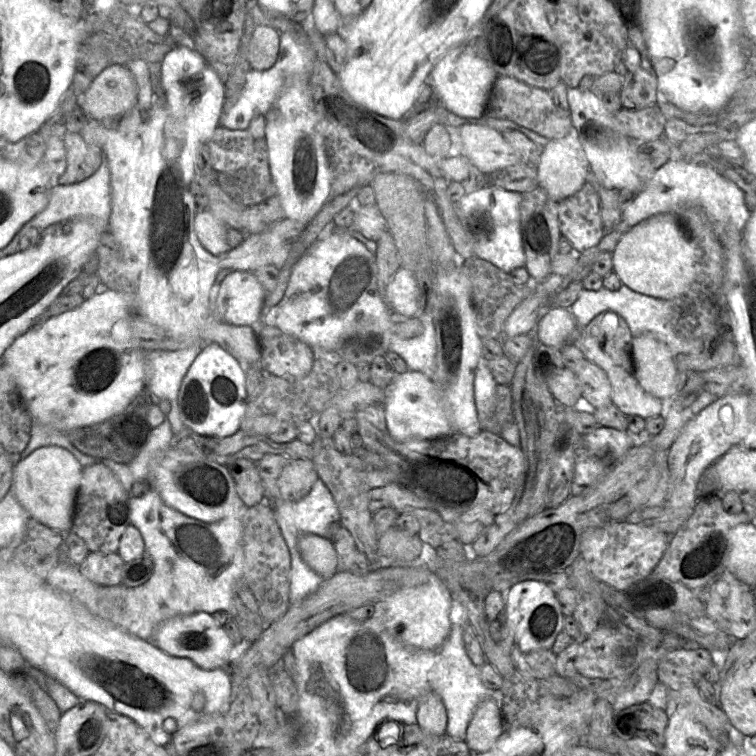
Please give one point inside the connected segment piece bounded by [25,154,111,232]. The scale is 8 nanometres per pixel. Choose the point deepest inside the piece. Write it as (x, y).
(90, 199)

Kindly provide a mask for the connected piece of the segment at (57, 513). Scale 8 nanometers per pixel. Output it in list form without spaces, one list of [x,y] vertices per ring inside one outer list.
[[[59,446],[38,448],[14,464],[10,491],[30,518],[65,534],[72,531],[82,471],[83,467],[68,450]]]

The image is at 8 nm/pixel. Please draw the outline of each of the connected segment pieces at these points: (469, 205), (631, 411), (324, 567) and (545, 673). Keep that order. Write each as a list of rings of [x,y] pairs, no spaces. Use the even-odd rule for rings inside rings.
[[[485,186],[467,193],[455,204],[455,211],[465,229],[473,238],[473,250],[501,270],[510,272],[526,265],[520,228],[520,205],[522,193],[496,186]]]
[[[605,311],[580,328],[574,344],[586,359],[606,372],[612,387],[612,404],[625,415],[638,415],[644,419],[661,415],[662,401],[646,392],[636,377],[632,358],[634,336],[626,321],[615,312]]]
[[[302,534],[298,549],[303,561],[322,578],[339,571],[339,559],[334,543],[315,534]]]
[[[514,644],[510,656],[516,670],[519,671],[522,676],[534,679],[545,679],[557,675],[556,654],[551,650],[537,649],[525,653]]]

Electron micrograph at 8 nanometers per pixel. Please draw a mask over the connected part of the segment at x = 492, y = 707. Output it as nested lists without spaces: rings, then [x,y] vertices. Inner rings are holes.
[[[493,698],[483,700],[469,722],[465,742],[475,753],[490,750],[507,726]]]

